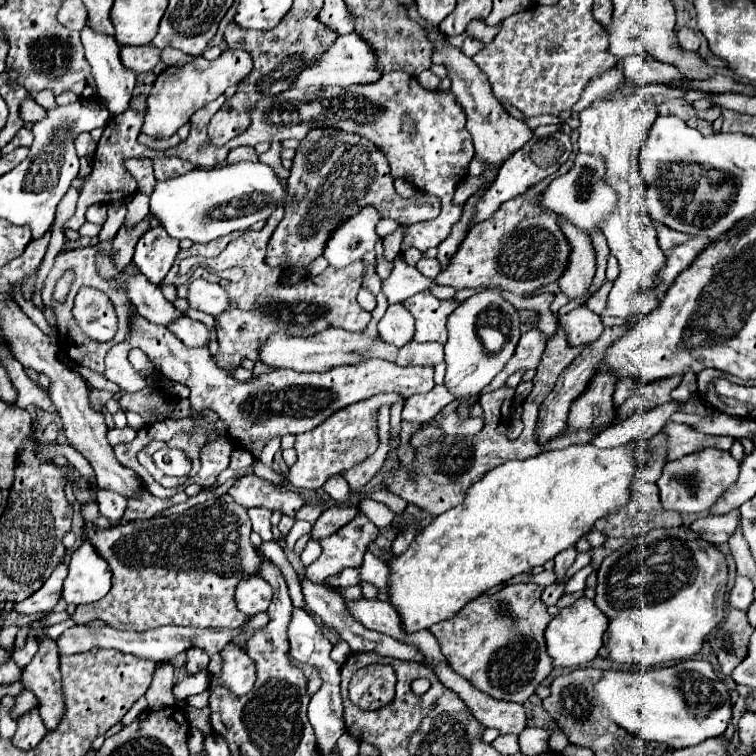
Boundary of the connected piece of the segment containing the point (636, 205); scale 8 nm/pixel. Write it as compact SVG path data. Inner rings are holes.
M627 80L627 86L623 92L615 92L615 100L601 100L595 102L591 108L583 110L579 114L579 152L593 154L605 162L605 182L613 186L617 192L617 210L601 222L603 236L607 238L607 244L611 248L611 254L619 260L619 278L615 280L609 296L607 306L601 312L601 316L619 316L619 318L639 318L647 312L651 312L661 298L653 298L643 292L643 284L657 282L657 272L665 266L663 250L657 244L653 222L643 208L643 180L639 174L639 154L641 146L647 138L647 130L651 128L653 120L657 118L657 104L653 102L653 96L641 98L637 94L631 94L629 88L635 84Z

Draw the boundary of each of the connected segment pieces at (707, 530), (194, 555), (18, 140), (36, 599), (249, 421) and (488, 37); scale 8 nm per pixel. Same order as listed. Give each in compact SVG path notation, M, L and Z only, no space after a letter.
M733 510L731 514L725 516L703 516L695 520L689 528L697 532L705 542L717 546L727 542L737 526L739 526L739 512Z
M217 498L167 518L133 520L109 528L83 522L81 530L83 540L89 540L109 564L113 586L99 602L77 606L71 616L77 624L101 620L111 628L135 632L159 626L237 630L249 620L237 610L235 588L239 576L259 576L261 556L249 542L251 522L243 506Z
M23 126L17 134L15 134L15 138L1 150L1 156L5 156L5 154L9 154L11 150L15 150L17 146L31 146L31 140L33 136L31 136L31 130L29 130L29 126Z
M61 562L53 570L53 574L45 580L45 584L35 594L31 594L25 602L15 604L15 612L19 612L19 614L33 614L33 616L51 612L53 606L61 598L61 590L63 590L65 576L67 576L67 564Z
M137 312L131 316L129 336L123 344L143 350L161 374L173 382L185 384L191 390L189 400L193 410L199 412L203 408L211 408L217 412L219 418L227 422L235 444L249 450L253 456L259 456L273 436L309 432L329 418L329 414L373 394L395 392L409 398L413 394L425 394L435 386L433 366L401 368L393 366L393 362L381 362L379 358L369 358L369 362L361 362L361 366L339 366L337 370L329 370L325 374L301 374L273 368L269 374L243 384L225 374L225 370L215 364L207 348L187 348L165 326L147 322L147 318L141 318Z
M473 20L473 22L467 26L467 36L479 40L481 44L487 44L487 42L491 42L491 40L497 36L500 27L501 24L495 26L495 28L491 28L491 26L487 26L485 22L481 22L481 20Z

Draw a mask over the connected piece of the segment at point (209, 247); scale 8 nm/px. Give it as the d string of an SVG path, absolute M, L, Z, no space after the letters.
M235 231L233 234L227 234L227 236L221 236L221 238L217 238L217 240L213 240L213 242L207 242L207 244L193 244L189 250L185 250L185 252L181 252L177 258L183 258L183 254L185 256L191 256L191 254L199 254L199 256L217 256L221 250L225 250L225 246L233 240L233 238L237 238L240 235L240 231Z

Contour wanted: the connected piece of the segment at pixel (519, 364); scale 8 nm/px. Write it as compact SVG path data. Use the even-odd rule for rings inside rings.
M539 330L525 332L521 342L517 344L513 360L507 362L505 370L501 370L501 374L497 374L497 378L493 378L493 382L485 390L481 390L481 394L501 388L505 384L505 380L517 370L525 370L525 372L527 370L535 370L539 366L539 362L541 362L543 350L545 350L545 338L541 336L541 332Z

